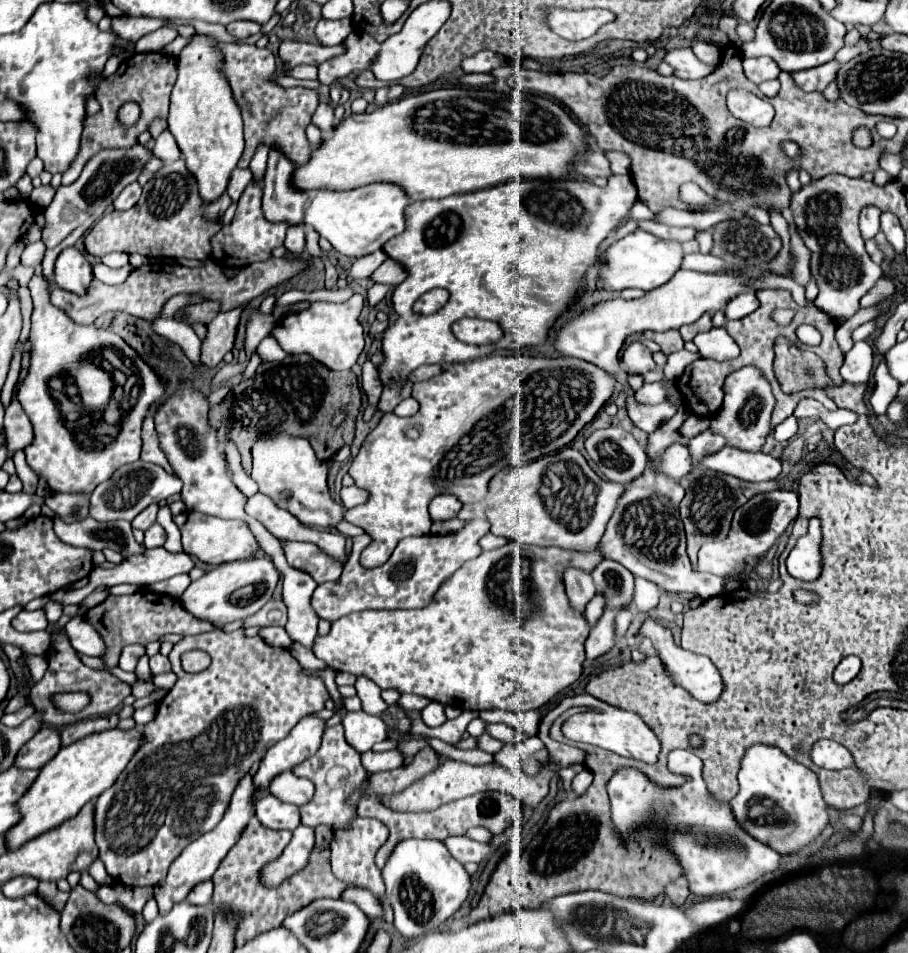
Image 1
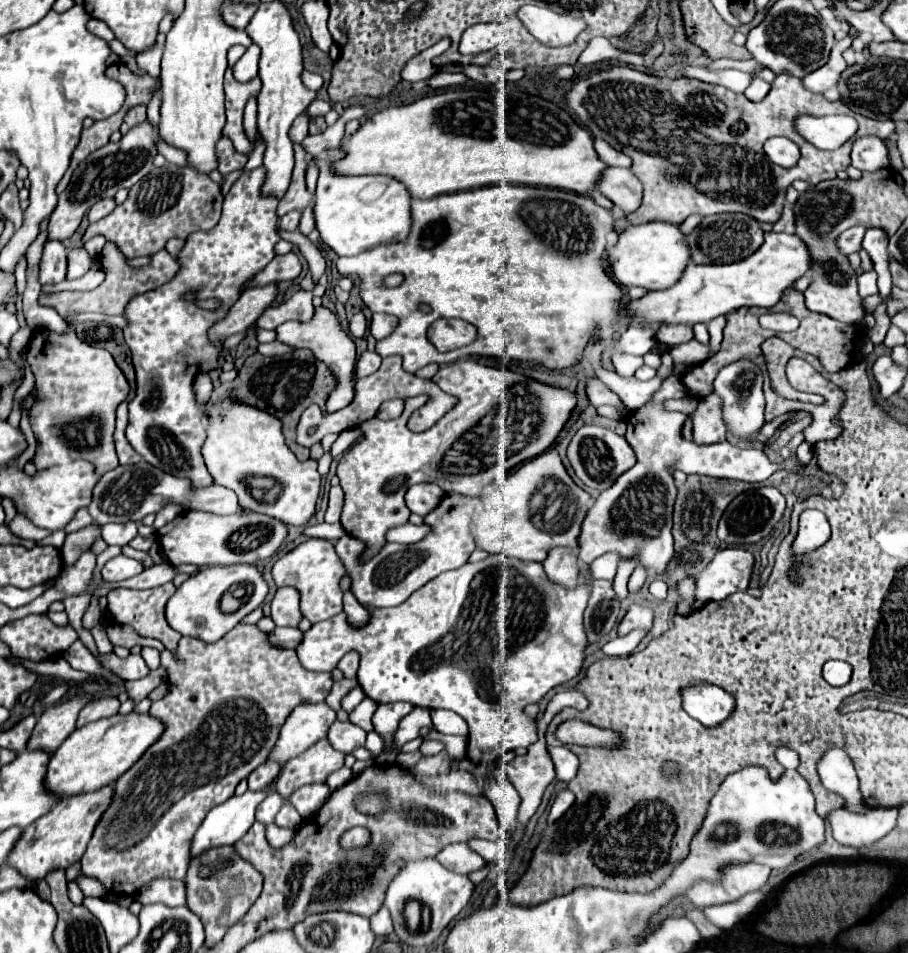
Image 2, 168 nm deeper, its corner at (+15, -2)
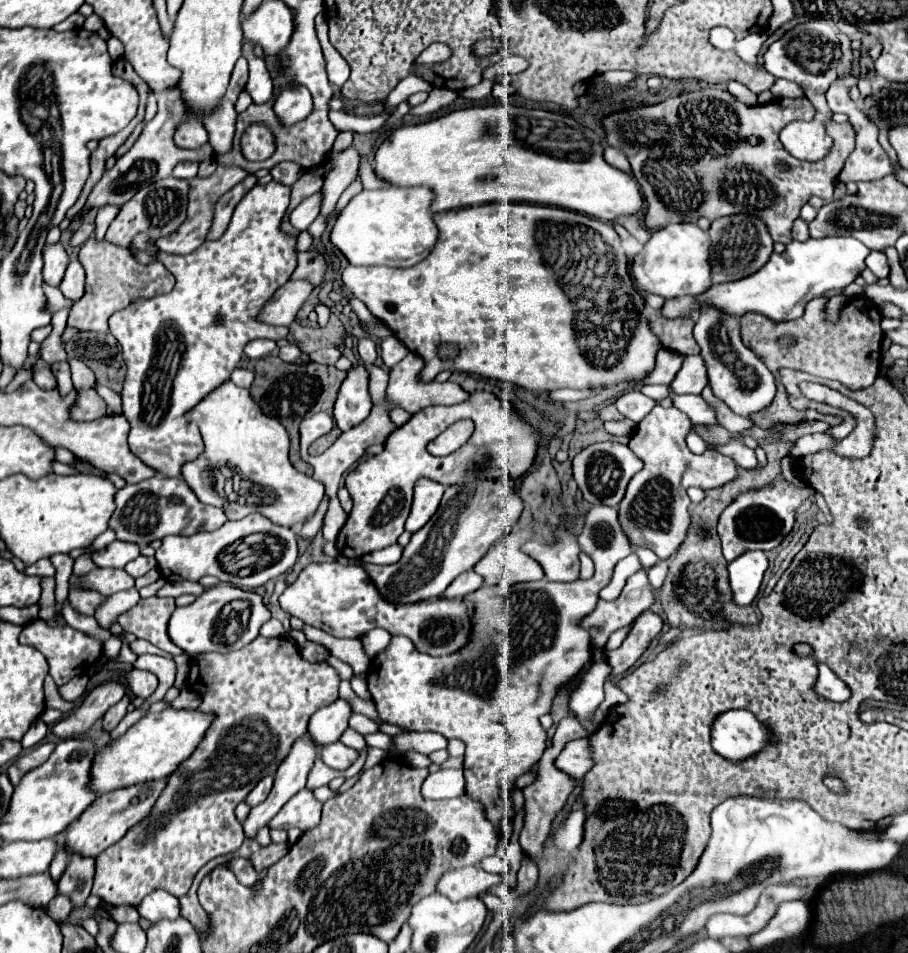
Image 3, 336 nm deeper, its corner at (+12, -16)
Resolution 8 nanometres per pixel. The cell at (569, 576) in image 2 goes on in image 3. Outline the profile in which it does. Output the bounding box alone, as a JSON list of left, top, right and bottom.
[523,528,579,582]

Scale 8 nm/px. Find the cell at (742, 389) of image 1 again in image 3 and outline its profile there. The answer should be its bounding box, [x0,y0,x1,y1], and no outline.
[693,308,775,416]

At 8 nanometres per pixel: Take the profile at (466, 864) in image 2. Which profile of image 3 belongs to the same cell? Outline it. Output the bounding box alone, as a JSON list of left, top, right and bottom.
[437,866,503,902]

